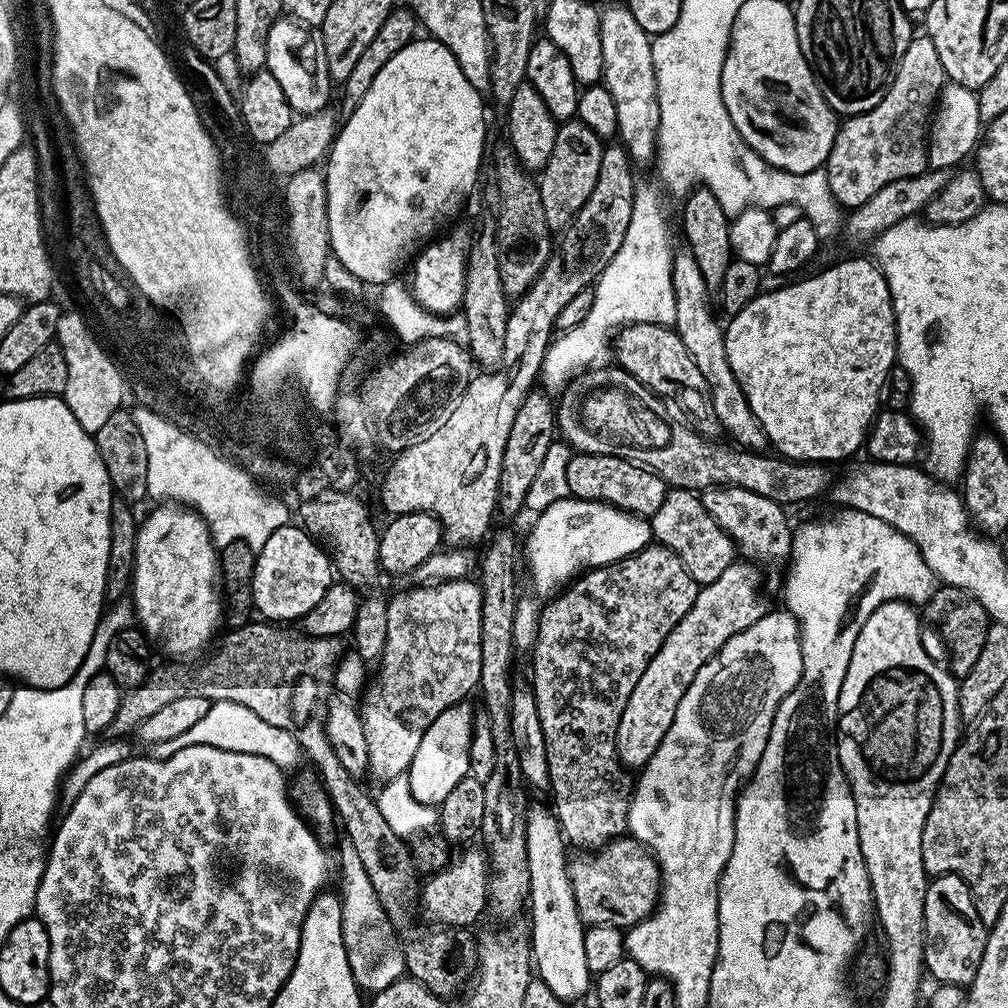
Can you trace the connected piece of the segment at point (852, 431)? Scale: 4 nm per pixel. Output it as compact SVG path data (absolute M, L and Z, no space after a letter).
M856 256L853 260L840 260L837 264L832 264L829 268L824 268L821 270L817 276L808 276L805 278L801 284L792 284L789 288L784 288L781 292L772 292L769 296L764 296L765 294L757 295L756 299L752 301L751 304L746 305L744 308L740 309L739 312L735 313L731 317L732 321L726 324L726 331L724 332L724 342L725 342L725 352L728 355L729 364L732 367L733 373L736 377L739 377L739 382L744 388L744 393L746 398L750 402L750 410L754 410L758 422L764 427L765 434L768 435L771 447L774 449L781 457L794 460L797 462L833 462L832 460L844 460L847 456L852 456L856 451L863 449L865 447L869 431L872 426L873 420L876 419L878 415L878 409L882 404L882 393L885 391L888 377L897 363L898 357L896 354L896 314L892 311L892 291L888 288L888 283L884 277L884 272L881 270L879 264L876 263L875 259L868 258L868 260L863 260L862 257Z

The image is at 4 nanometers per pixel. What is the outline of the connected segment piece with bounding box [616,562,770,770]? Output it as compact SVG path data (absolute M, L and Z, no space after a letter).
M734 562L726 566L719 578L701 587L694 598L694 606L690 606L682 622L666 634L666 642L662 642L658 654L650 658L650 666L642 670L642 678L638 678L638 686L630 690L626 710L622 710L616 731L616 755L621 764L640 770L650 762L662 738L666 738L666 730L670 730L670 722L674 722L674 714L678 714L678 702L682 702L682 694L690 690L694 674L719 654L734 634L742 634L742 630L754 626L758 618L770 611L770 604L760 589L760 572L756 568L759 567L752 562Z

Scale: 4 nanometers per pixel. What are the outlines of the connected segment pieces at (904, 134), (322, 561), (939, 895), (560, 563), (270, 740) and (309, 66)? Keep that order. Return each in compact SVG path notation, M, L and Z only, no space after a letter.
M927 34L913 35L906 54L896 67L896 76L886 98L869 112L849 116L836 129L834 146L828 155L828 185L837 205L851 210L862 206L878 190L904 178L928 171L928 138L940 93L946 83L942 58Z
M289 522L274 531L256 554L252 603L255 611L259 615L261 612L264 615L261 617L268 622L299 621L322 602L322 594L326 594L334 582L334 565L329 553L317 543L311 532L294 525Z
M954 874L929 879L924 907L924 967L936 982L967 986L978 974L978 962L986 950L988 928L978 918L971 890Z
M567 498L554 501L535 517L522 552L528 555L531 591L540 598L555 598L582 570L618 562L653 543L651 523L617 505L599 500Z
M215 701L206 710L206 715L199 722L194 722L186 734L178 734L178 738L170 738L166 742L151 745L150 752L155 759L165 760L186 746L205 744L231 752L254 754L262 758L270 758L282 770L289 770L302 760L300 743L286 730L278 730L278 726L270 726L270 722L262 722L254 710L246 710L246 706L238 706L238 702Z
M277 19L268 31L267 71L282 86L282 94L286 94L288 105L296 114L320 114L328 104L328 91L334 87L334 81L328 74L328 63L324 53L324 41L315 31L295 19Z

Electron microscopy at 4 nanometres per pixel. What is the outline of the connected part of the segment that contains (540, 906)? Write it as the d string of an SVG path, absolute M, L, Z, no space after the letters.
M529 807L526 815L526 854L530 858L530 890L528 904L532 908L530 935L532 962L535 975L560 1000L571 1002L589 995L590 971L587 968L586 949L583 946L586 925L578 914L572 883L568 877L569 857L564 856L566 841L555 815L544 808Z

